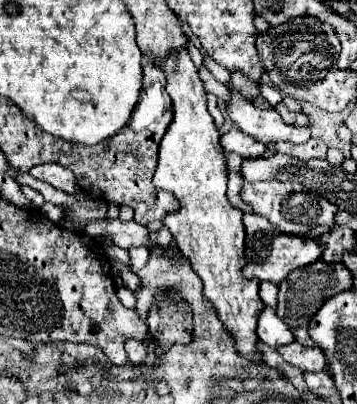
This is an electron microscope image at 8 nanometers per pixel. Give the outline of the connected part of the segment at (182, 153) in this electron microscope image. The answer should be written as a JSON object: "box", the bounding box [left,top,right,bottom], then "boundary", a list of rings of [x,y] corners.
{"box":[153,48,263,362],"boundary":[[[185,48],[171,50],[167,58],[157,62],[157,66],[167,76],[165,88],[167,88],[167,94],[171,96],[171,102],[173,102],[173,122],[169,124],[169,128],[159,144],[159,166],[153,176],[153,186],[173,192],[181,204],[181,208],[177,212],[163,218],[163,224],[173,234],[173,240],[177,242],[179,250],[191,262],[191,268],[203,280],[203,294],[217,308],[217,316],[223,322],[225,330],[235,338],[239,354],[243,354],[245,358],[249,358],[253,362],[259,362],[261,356],[257,354],[257,348],[255,348],[255,344],[257,344],[257,334],[255,334],[257,316],[263,310],[263,302],[257,292],[259,282],[247,280],[241,272],[241,268],[245,266],[243,212],[239,208],[235,208],[225,196],[225,192],[227,192],[227,158],[225,158],[225,152],[221,150],[219,132],[213,124],[213,118],[207,112],[207,98],[205,98],[203,82],[199,78],[199,68],[193,64],[193,60]]]}

